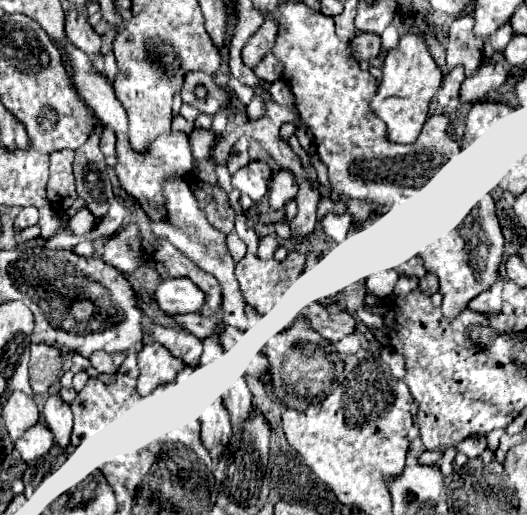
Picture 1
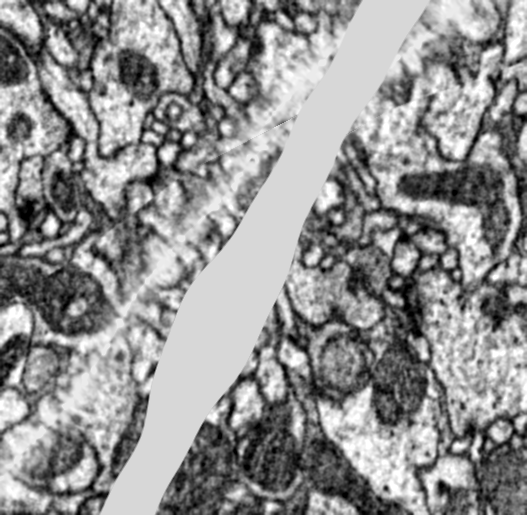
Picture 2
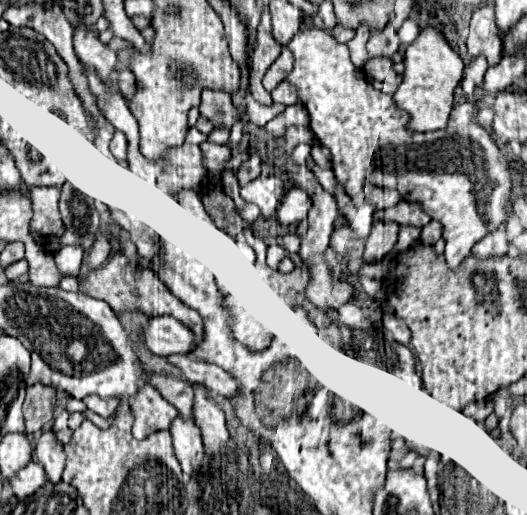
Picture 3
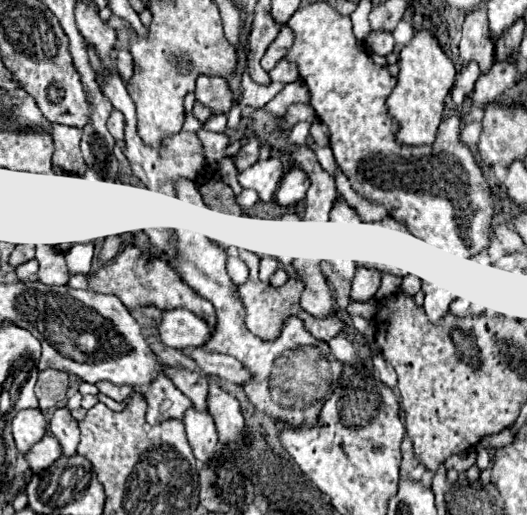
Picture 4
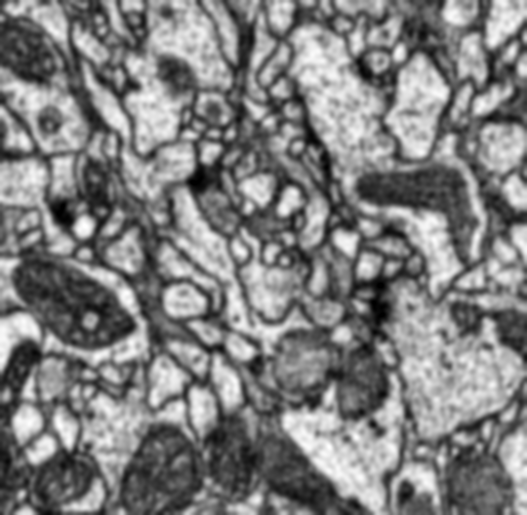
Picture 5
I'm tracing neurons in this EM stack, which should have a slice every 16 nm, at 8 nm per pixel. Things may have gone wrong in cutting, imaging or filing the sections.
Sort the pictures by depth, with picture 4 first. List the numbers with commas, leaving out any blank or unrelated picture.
4, 3, 5, 1, 2

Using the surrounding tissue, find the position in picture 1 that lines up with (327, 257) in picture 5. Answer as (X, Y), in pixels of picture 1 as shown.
(318, 245)

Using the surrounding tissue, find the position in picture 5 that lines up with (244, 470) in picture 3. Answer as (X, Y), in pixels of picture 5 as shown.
(264, 433)

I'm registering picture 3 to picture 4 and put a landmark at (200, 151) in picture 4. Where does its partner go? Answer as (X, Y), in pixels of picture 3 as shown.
(203, 163)

